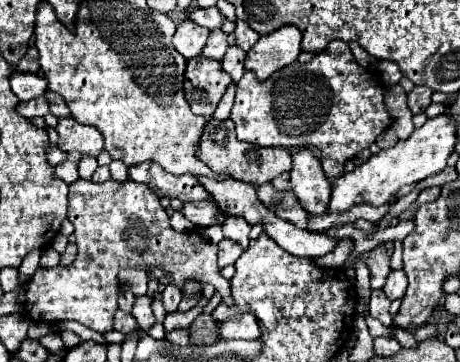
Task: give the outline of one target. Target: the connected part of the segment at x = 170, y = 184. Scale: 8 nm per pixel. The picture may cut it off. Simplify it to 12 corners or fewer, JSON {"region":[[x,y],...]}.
{"region":[[157,162],[129,168],[157,196],[213,200],[193,176],[173,176]]}

